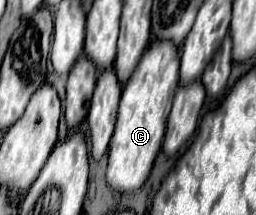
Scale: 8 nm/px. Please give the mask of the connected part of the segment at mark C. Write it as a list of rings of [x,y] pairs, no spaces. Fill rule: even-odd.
[[[173,41],[151,43],[121,93],[117,125],[109,145],[107,165],[107,183],[113,191],[135,193],[149,179],[155,157],[163,143],[167,115],[171,111],[177,85],[179,85],[179,47]]]

